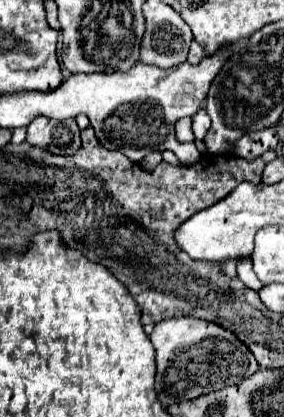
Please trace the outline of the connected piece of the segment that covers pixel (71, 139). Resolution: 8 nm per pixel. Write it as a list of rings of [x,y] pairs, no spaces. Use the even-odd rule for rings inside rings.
[[[38,116],[28,124],[26,142],[44,148],[56,156],[72,156],[74,152],[80,150],[80,130],[74,118],[50,120]]]

